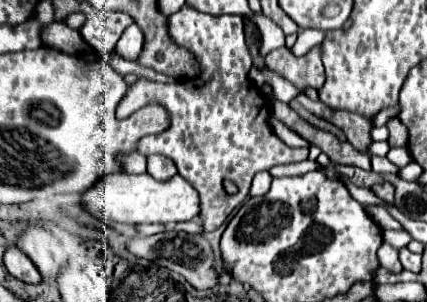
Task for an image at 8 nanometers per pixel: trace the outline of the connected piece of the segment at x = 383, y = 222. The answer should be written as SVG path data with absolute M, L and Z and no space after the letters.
M369 207L367 213L369 213L371 219L375 219L375 223L381 229L397 229L397 231L403 231L403 225L397 219L393 219L383 207Z

